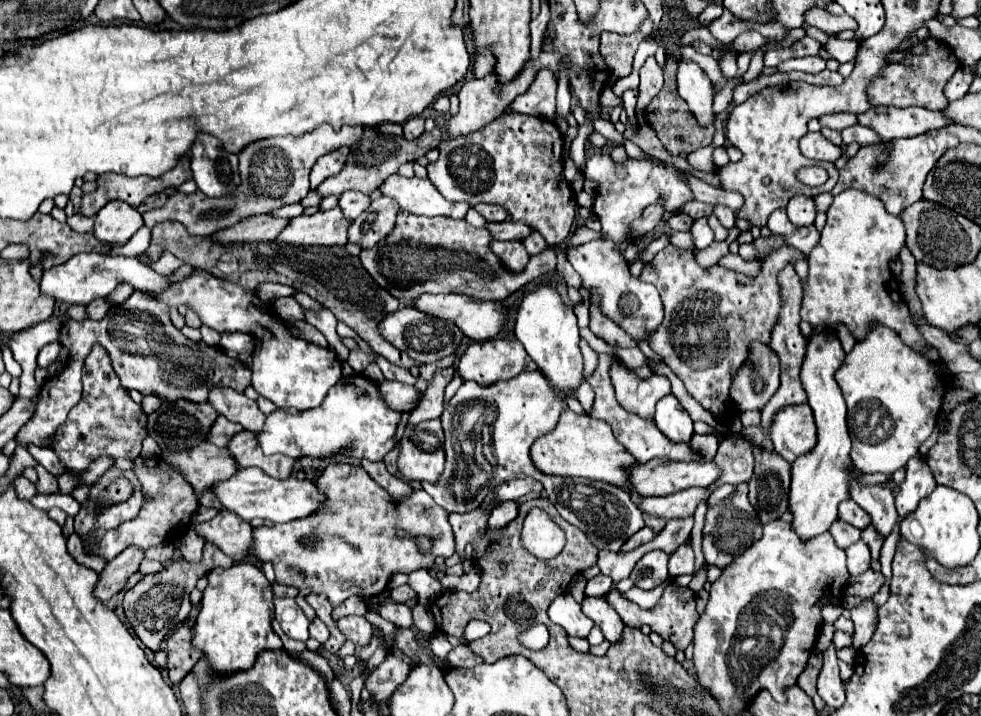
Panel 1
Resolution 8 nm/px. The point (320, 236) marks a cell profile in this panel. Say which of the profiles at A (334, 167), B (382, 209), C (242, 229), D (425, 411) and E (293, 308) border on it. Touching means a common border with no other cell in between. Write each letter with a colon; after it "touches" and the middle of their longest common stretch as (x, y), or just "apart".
A: apart
B: touches (347, 231)
C: touches (280, 230)
D: apart
E: apart

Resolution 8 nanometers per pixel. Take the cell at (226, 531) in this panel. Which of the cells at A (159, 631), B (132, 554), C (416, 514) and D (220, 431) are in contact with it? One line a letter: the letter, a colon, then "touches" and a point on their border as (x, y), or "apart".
A: touches (227, 555)
B: apart
C: touches (250, 544)
D: apart

